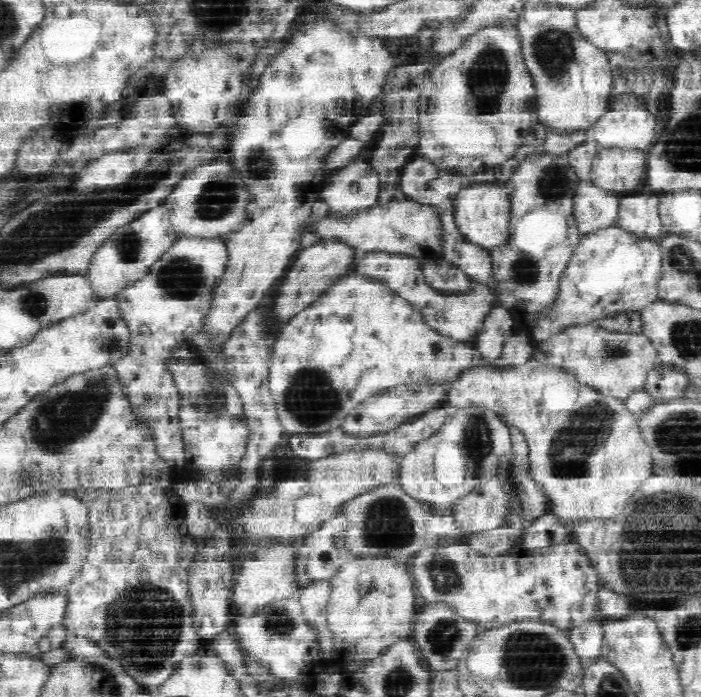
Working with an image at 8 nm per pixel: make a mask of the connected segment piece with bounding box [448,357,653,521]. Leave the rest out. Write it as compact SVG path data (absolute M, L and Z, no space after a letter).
M533 357L528 362L522 364L522 366L516 366L516 368L510 368L510 370L502 370L496 365L477 365L475 368L467 369L463 371L460 378L456 378L450 386L450 392L448 392L448 402L454 406L454 408L465 408L465 406L488 406L488 408L496 411L500 414L500 417L505 421L508 426L514 426L514 430L520 430L524 432L526 440L528 440L530 460L532 460L532 478L534 481L540 483L544 490L549 494L551 498L552 506L551 512L555 513L561 520L564 518L570 518L570 516L577 517L578 520L586 520L588 516L602 516L602 520L606 520L608 516L618 516L618 512L623 512L623 506L627 500L630 500L630 496L634 494L634 490L638 490L638 484L642 484L651 475L651 469L653 468L653 460L650 456L650 447L644 441L642 432L639 426L639 418L634 413L628 410L625 402L622 402L620 398L614 398L609 394L604 394L601 390L588 386L588 384L582 384L578 380L578 377L568 372L564 367L558 367L538 360L538 364L534 364L537 357Z

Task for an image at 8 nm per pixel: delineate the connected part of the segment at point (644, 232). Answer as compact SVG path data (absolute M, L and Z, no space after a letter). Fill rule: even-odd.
M648 190L622 195L616 224L640 237L659 240L666 232L660 216L660 198Z

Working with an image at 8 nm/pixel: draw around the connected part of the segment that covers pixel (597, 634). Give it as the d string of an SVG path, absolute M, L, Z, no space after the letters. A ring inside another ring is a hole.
M590 618L588 622L576 626L570 635L572 644L582 658L582 666L592 664L594 659L600 655L602 644L604 644L604 629L596 618Z

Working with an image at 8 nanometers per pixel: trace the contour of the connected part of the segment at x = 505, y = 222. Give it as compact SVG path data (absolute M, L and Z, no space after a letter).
M476 184L459 192L456 200L456 224L467 240L489 251L509 243L512 202L504 184Z

